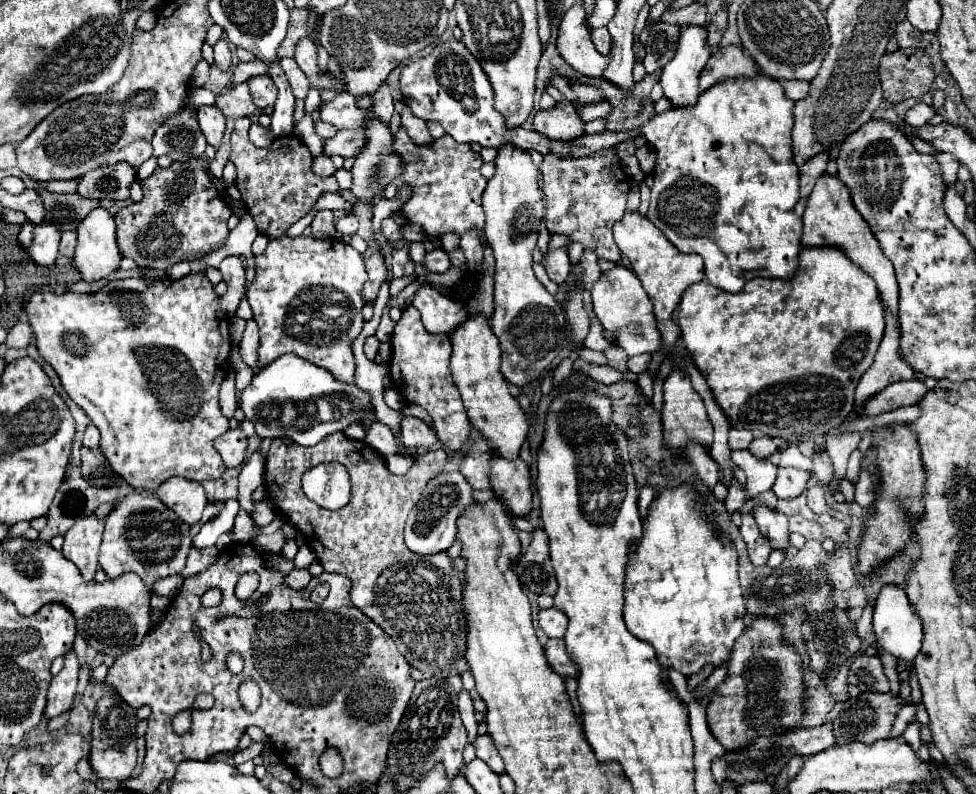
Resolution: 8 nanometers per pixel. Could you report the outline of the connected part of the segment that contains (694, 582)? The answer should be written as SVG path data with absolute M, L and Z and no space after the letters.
M694 486L666 488L666 492L654 498L648 518L642 522L642 540L634 544L626 570L624 620L628 630L656 648L662 666L674 668L684 676L700 672L706 664L714 668L726 664L734 642L746 630L746 608L738 582L738 554L728 536L720 536L712 528L708 522L710 514L704 510L706 504Z

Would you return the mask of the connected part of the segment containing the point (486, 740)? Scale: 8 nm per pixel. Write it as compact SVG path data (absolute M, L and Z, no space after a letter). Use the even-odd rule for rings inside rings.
M484 734L484 736L478 736L478 740L476 740L476 744L474 744L474 748L476 748L476 758L482 758L492 770L496 770L498 772L498 776L500 774L504 774L504 764L502 764L502 758L496 754L498 750L496 750L496 746L494 746L494 742L490 742L492 738L488 736L488 734Z

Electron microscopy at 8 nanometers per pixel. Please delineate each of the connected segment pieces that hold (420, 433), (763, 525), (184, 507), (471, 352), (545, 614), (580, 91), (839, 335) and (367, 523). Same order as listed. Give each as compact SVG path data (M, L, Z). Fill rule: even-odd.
M402 416L400 422L400 440L404 446L424 446L430 448L438 442L436 434L418 418L410 418L410 416Z
M760 504L758 510L754 510L754 518L756 518L756 524L758 524L760 532L770 540L772 550L786 552L790 548L788 518L784 514Z
M180 476L166 480L156 490L156 496L190 526L200 522L202 510L208 504L208 498L206 498L202 484L180 478Z
M484 316L468 318L456 332L450 336L452 340L452 376L462 394L462 402L466 414L470 416L470 424L490 440L492 450L502 458L516 460L520 456L520 448L528 438L528 420L526 412L520 408L518 400L510 396L510 386L500 374L500 346L498 338L492 334Z
M548 608L548 610L540 610L538 624L548 638L564 638L568 628L568 618L564 612L556 608Z
M572 82L570 86L572 86L572 90L576 92L576 96L580 98L582 104L588 104L588 102L602 102L602 92L600 92L600 88L586 86L586 84L578 84L578 82Z
M832 246L830 248L802 248L800 268L798 268L798 276L794 280L786 282L786 280L778 280L778 278L752 278L750 282L746 282L742 292L736 292L736 294L724 292L706 280L686 288L686 292L682 294L680 306L678 306L678 326L680 326L680 334L684 340L686 352L692 356L694 366L700 370L700 374L708 382L708 388L710 388L716 404L728 416L728 424L732 428L752 430L752 432L756 430L770 438L782 438L788 444L800 444L800 442L808 442L808 440L818 442L818 440L822 440L822 436L834 434L834 430L838 430L840 424L854 410L856 384L862 378L862 374L872 366L874 354L884 336L884 306L878 296L874 280L866 272L862 272L862 268L856 268L856 264L852 260L848 260L842 250L832 248ZM800 274L804 276L804 282L796 282L800 278Z
M334 432L326 436L316 446L304 448L298 444L286 444L284 440L276 438L272 440L270 452L266 456L266 490L268 498L278 506L276 510L286 516L296 528L306 536L308 546L316 552L318 562L324 566L326 572L338 572L352 580L352 602L358 610L362 610L370 620L374 620L398 646L402 656L408 660L412 668L418 668L424 676L446 676L446 668L468 668L466 664L466 614L462 610L462 590L464 590L464 576L454 572L452 560L448 554L436 554L436 556L418 556L410 552L404 544L404 522L408 518L408 512L414 508L414 504L420 500L420 494L432 476L440 474L446 466L446 452L444 450L432 450L424 456L418 456L414 460L414 466L404 476L394 476L388 468L384 458L366 442L352 440L344 436L342 432ZM338 460L346 466L350 480L352 480L352 500L346 508L330 512L308 500L308 496L302 492L300 478L302 474L320 464Z

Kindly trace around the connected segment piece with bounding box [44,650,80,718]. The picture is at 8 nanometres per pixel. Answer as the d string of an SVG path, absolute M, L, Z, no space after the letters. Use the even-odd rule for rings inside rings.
M70 650L64 656L64 668L60 674L56 674L50 682L48 688L48 704L46 704L46 718L60 716L62 712L68 712L74 704L74 694L76 694L76 684L78 684L78 658L76 652Z

